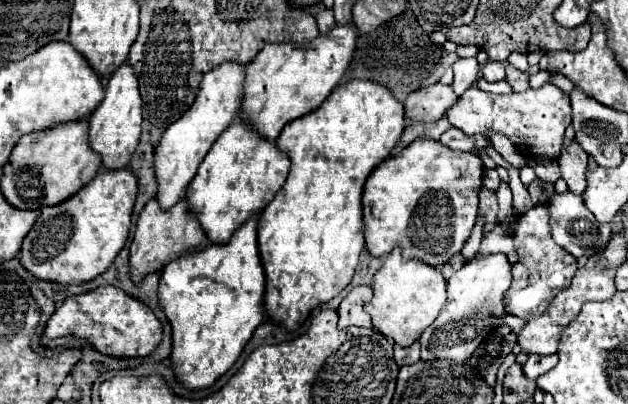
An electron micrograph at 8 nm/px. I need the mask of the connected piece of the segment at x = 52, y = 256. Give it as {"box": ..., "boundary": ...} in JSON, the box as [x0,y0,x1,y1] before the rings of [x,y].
{"box":[19,168,137,284],"boundary":[[[129,168],[99,170],[97,176],[89,184],[85,184],[75,196],[63,200],[61,204],[41,208],[41,216],[37,218],[37,222],[23,240],[23,248],[19,254],[21,264],[37,278],[61,284],[81,284],[85,280],[95,278],[113,264],[115,256],[119,254],[129,236],[135,196],[137,196],[137,176],[133,170]]]}

